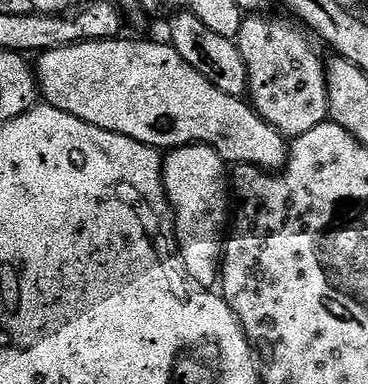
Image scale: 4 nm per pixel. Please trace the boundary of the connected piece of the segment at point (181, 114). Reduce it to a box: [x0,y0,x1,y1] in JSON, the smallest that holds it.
[37,36,288,172]

